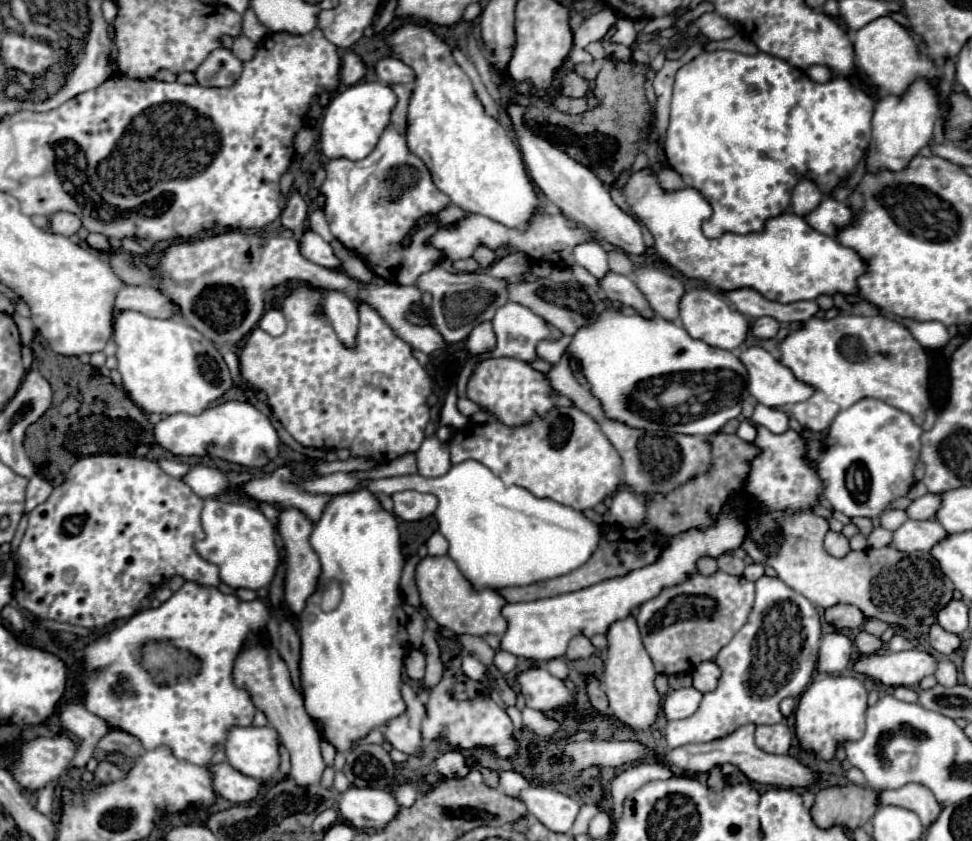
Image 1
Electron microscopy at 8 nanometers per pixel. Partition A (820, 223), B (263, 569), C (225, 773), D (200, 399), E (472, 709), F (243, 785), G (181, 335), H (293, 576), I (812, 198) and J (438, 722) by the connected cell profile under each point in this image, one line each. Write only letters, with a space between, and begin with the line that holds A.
A
B
C F
D G
E J
H
I

